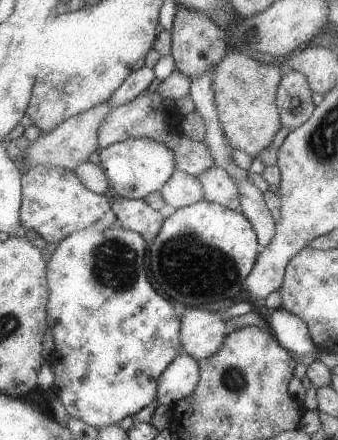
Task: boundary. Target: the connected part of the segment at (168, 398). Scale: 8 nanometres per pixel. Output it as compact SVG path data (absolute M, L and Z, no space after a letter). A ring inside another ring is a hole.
M183 352L159 377L158 395L155 399L163 405L173 407L176 401L187 397L197 387L199 379L198 360Z

